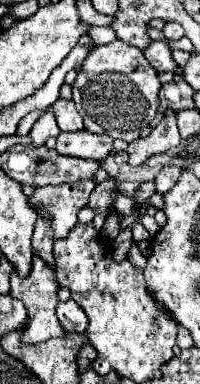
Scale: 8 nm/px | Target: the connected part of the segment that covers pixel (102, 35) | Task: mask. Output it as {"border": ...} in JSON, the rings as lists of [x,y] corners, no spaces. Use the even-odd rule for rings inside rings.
{"border":[[[93,26],[93,28],[91,28],[91,32],[89,32],[89,36],[91,36],[91,40],[93,40],[93,44],[95,44],[95,46],[109,44],[109,42],[117,40],[117,36],[115,36],[113,28],[99,28],[99,26]]]}

